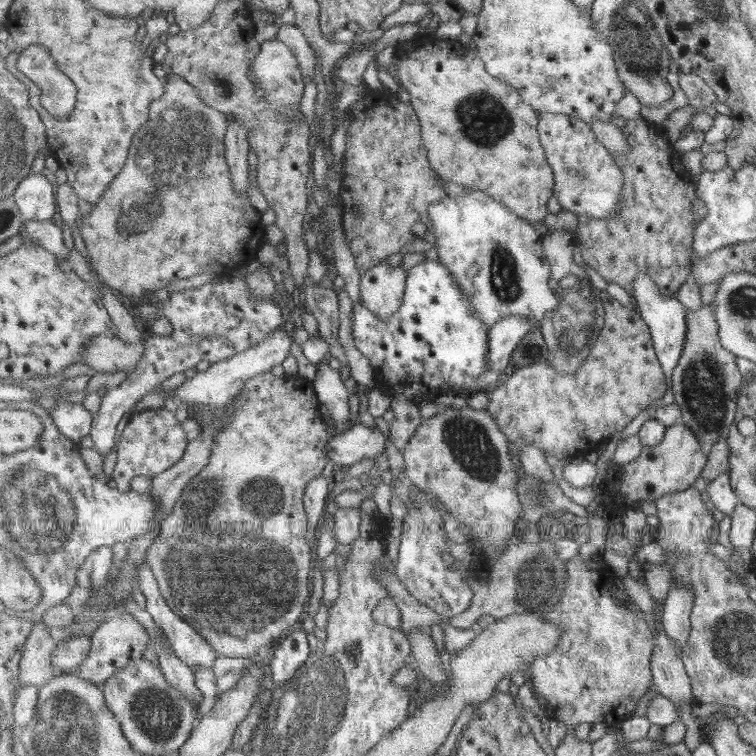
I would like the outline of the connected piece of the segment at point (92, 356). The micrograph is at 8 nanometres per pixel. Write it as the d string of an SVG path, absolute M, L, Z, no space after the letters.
M111 334L95 336L83 352L83 363L97 369L98 372L119 372L129 370L133 373L137 370L139 362L145 354L145 341L129 344L123 339Z

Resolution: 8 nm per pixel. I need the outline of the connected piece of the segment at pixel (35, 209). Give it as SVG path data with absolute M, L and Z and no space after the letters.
M33 174L19 183L14 200L27 221L49 221L57 212L56 186L45 174Z

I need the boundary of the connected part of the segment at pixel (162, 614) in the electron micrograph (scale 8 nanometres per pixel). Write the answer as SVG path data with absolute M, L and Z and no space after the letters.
M143 562L137 570L137 581L139 581L139 588L146 598L146 610L153 616L154 622L163 630L167 636L174 654L184 662L185 665L190 666L195 673L197 668L213 668L215 660L217 660L217 652L213 646L209 646L209 642L197 632L196 628L191 623L187 623L181 618L173 608L169 606L169 600L162 594L160 584L148 562Z

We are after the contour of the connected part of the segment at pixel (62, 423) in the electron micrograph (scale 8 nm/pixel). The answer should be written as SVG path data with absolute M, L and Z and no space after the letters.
M57 402L48 410L49 415L58 424L59 430L76 442L92 434L94 413L87 410L81 403Z

